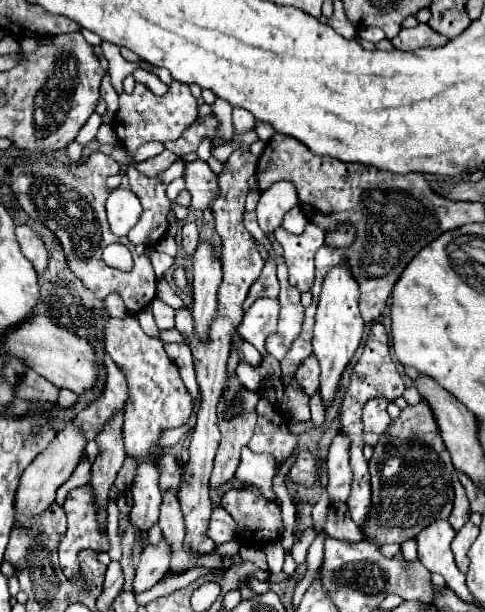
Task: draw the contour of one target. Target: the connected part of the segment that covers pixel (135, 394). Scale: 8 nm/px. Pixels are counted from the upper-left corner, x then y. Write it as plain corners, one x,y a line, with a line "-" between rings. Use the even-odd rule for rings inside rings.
108,317
102,339
104,339
106,351
124,369
126,381
128,381
124,443
126,443
126,455
134,457
138,463
134,481
130,487
132,497
134,497
134,507
130,511
130,523
132,527
138,527
142,533
142,531
148,531
158,521
158,507
162,501
160,487
158,487
160,451
152,453
152,449
158,445
166,429
180,427
190,419
192,395
180,377
180,369
166,355
162,341
148,337
142,331
136,317
126,317
126,319

